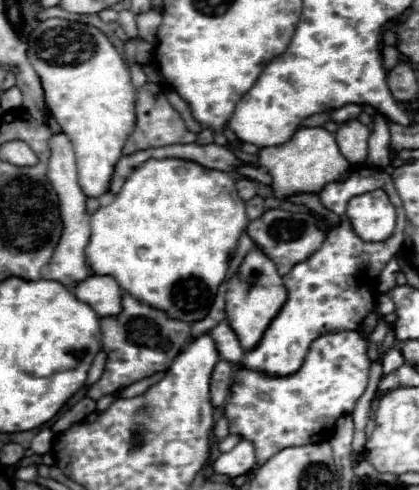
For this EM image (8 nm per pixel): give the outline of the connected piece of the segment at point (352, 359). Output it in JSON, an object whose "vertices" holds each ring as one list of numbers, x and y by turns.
{"vertices":[[338,331,338,333,324,333,318,339,314,339,302,367,292,375,278,377,240,367,234,373,232,397,224,407,224,417,228,419,230,433,240,435,242,439,254,445,258,467,262,467,272,455,276,455,284,447,328,441,334,433,336,419,342,413,350,413,354,409,356,399,364,393,368,385,370,361,366,351,368,351,368,341,362,339,358,331]]}

